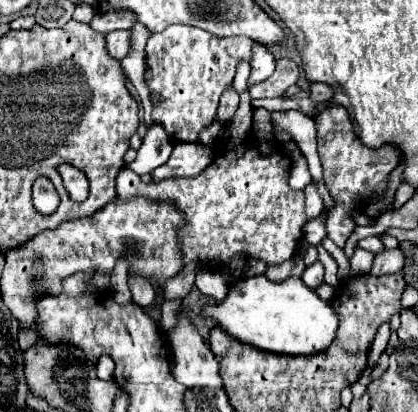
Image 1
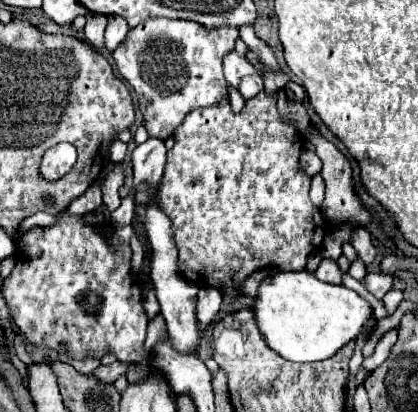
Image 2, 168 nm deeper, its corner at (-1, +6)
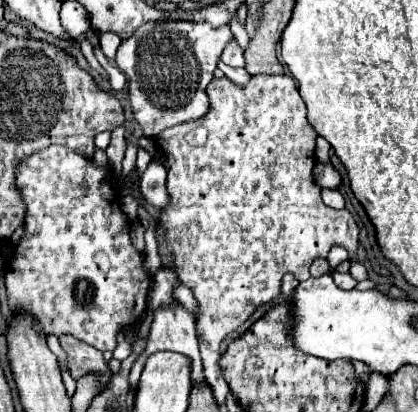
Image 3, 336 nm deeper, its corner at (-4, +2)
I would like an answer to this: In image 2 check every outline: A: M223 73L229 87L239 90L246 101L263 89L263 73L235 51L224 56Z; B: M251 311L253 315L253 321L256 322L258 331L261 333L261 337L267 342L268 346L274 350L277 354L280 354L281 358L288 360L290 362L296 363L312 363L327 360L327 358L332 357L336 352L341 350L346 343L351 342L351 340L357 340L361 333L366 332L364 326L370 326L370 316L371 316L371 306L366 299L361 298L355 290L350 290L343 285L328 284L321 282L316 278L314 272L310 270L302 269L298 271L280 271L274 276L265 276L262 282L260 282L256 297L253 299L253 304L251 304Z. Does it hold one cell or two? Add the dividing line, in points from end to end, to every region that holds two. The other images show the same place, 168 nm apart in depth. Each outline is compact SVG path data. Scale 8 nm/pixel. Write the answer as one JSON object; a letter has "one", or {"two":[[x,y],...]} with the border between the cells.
{"A":{"two":[[262,77],[254,74],[245,77],[239,83],[239,89]]},"B":"one"}

